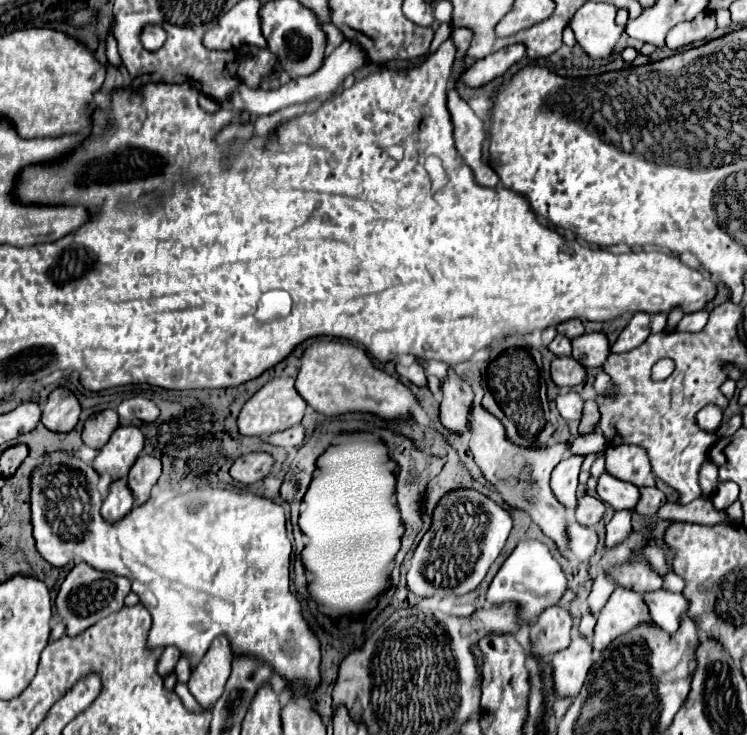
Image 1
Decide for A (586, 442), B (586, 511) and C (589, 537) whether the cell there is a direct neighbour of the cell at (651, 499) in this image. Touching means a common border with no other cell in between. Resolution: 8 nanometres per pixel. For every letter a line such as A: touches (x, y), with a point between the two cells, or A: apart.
A: apart
B: apart
C: apart

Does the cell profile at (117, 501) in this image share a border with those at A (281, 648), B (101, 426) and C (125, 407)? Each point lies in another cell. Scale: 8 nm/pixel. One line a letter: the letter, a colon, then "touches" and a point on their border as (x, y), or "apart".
A: touches (119, 517)
B: apart
C: apart

